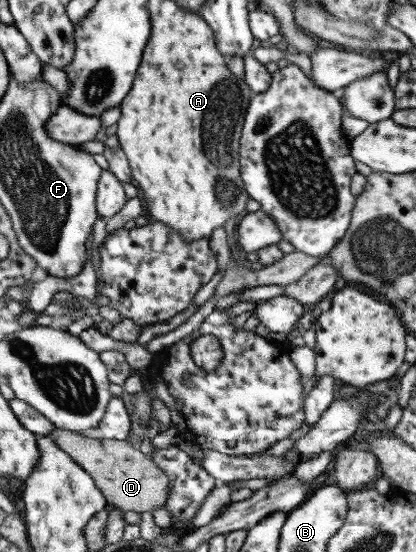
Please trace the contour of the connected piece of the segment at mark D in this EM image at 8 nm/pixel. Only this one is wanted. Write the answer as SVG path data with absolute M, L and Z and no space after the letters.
M55 429L46 436L52 438L62 451L67 451L68 455L92 476L108 504L136 513L152 512L159 507L165 507L171 490L168 476L154 463L152 457L142 453L138 446L127 440L94 439L64 429Z

